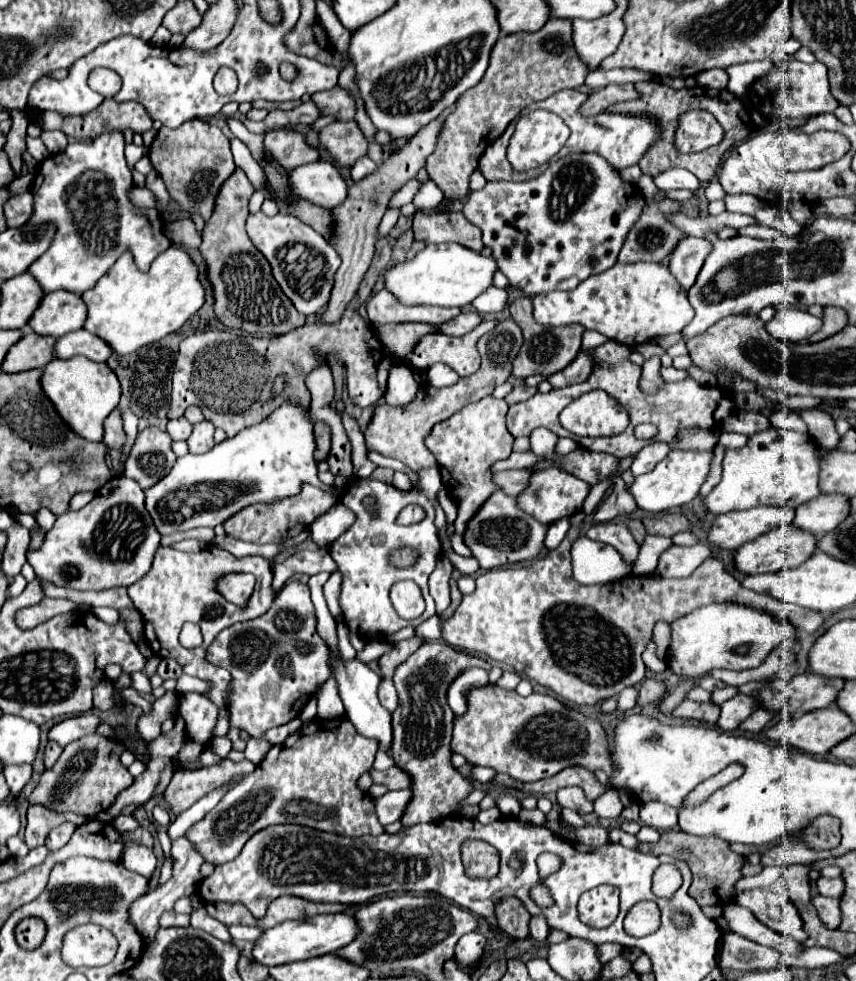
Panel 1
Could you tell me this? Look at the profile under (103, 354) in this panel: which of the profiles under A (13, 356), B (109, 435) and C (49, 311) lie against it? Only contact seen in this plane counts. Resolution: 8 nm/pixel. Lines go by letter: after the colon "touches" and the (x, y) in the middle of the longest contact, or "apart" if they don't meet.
A: touches (53, 349)
B: apart
C: touches (70, 332)

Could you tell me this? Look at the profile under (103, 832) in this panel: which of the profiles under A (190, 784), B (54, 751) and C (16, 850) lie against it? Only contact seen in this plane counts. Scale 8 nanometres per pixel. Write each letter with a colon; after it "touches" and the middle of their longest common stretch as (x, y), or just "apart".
A: apart
B: apart
C: apart

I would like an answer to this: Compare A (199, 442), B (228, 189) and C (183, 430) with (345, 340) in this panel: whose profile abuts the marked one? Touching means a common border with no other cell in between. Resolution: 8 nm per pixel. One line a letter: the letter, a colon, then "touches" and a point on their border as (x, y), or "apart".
A: touches (210, 422)
B: touches (261, 334)
C: touches (175, 418)

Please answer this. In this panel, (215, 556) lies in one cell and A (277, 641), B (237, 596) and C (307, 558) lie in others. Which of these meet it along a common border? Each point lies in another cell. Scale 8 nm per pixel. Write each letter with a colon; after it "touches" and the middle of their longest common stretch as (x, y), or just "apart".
A: touches (226, 628)
B: touches (226, 598)
C: touches (272, 577)

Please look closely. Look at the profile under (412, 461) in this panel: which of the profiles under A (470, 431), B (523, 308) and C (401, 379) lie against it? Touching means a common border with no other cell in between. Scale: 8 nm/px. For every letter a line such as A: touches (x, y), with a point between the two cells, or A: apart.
A: touches (445, 420)
B: touches (522, 343)
C: touches (407, 402)

